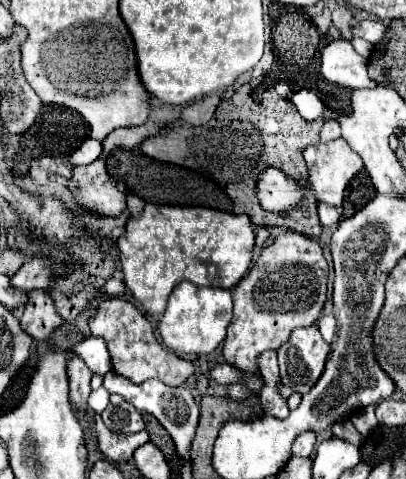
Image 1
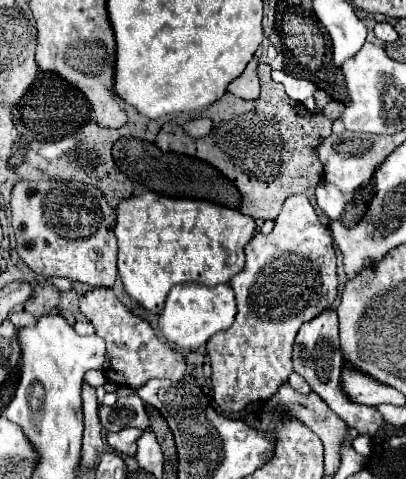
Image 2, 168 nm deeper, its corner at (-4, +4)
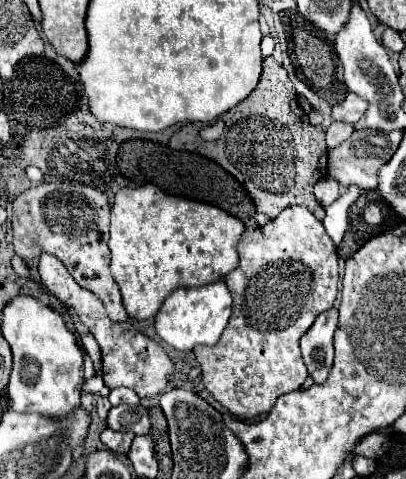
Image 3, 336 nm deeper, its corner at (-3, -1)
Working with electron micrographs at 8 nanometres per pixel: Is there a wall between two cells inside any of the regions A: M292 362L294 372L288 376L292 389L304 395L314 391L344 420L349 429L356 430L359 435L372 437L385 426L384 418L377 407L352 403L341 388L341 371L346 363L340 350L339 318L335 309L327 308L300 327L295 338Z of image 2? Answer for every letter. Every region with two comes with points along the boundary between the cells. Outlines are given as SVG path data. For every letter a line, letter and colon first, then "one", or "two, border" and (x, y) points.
A: two, border (294, 372), (304, 380), (313, 390)

